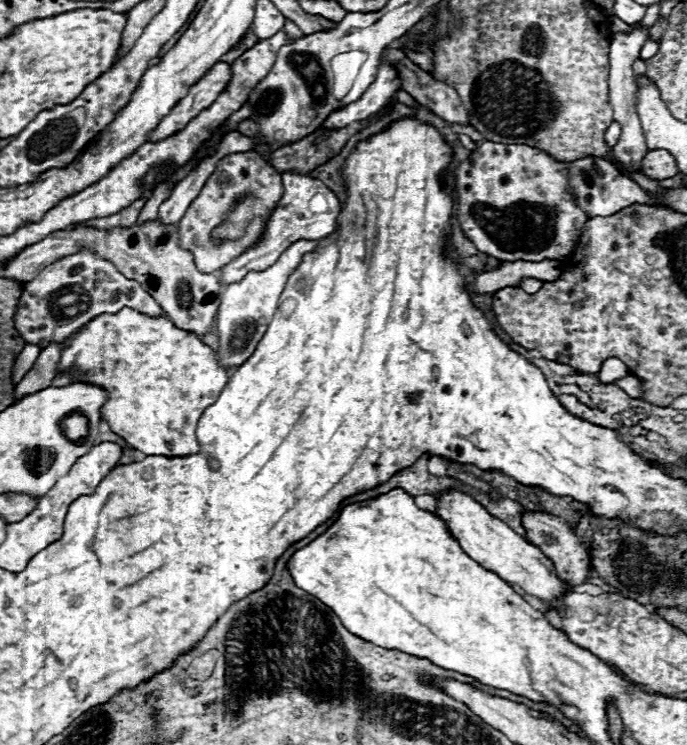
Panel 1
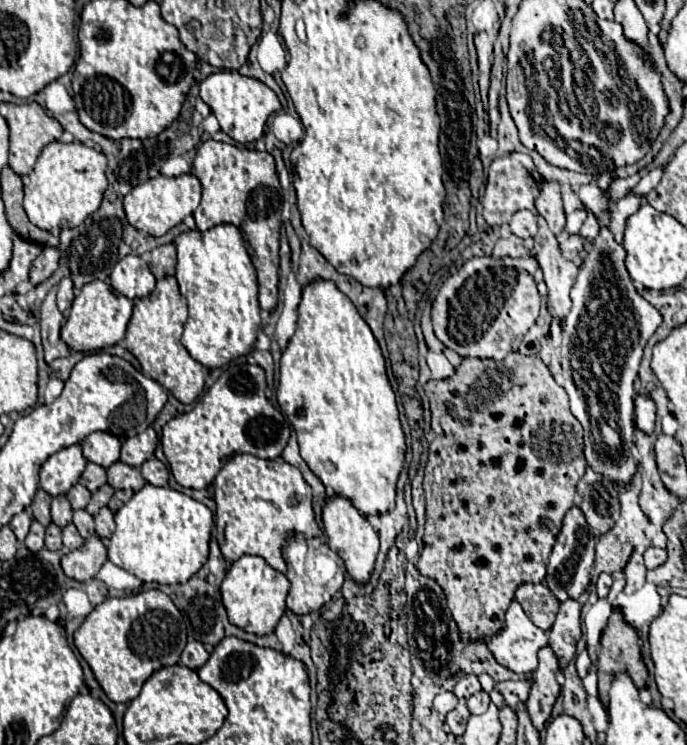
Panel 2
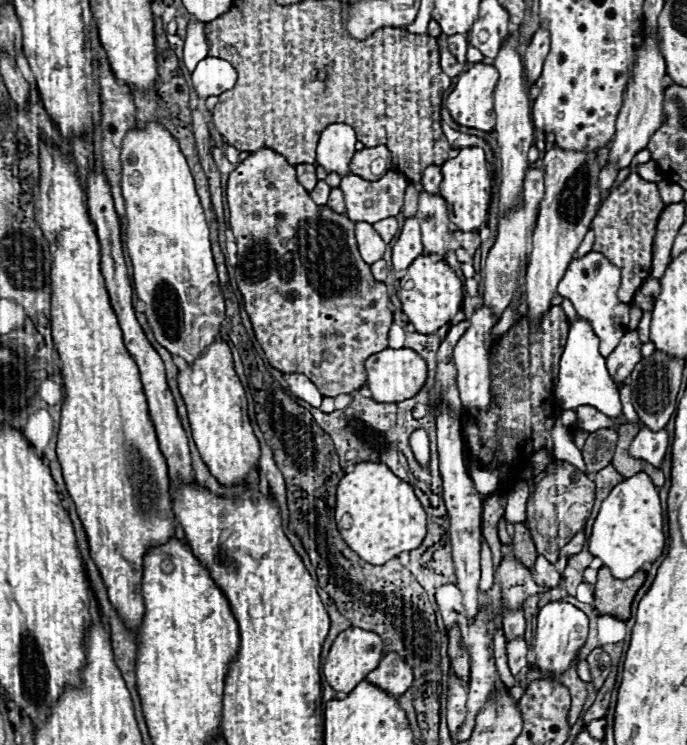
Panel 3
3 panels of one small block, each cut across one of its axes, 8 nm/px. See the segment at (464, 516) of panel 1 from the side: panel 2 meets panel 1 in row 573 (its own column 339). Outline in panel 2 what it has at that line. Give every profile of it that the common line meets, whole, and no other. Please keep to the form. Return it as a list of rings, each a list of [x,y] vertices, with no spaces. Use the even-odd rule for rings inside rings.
[[[332,494],[326,496],[322,504],[322,522],[324,522],[324,532],[328,536],[328,546],[344,560],[350,578],[356,582],[366,582],[370,578],[378,554],[378,534],[374,532],[368,518],[362,518],[362,514],[354,510],[354,504],[348,498]]]

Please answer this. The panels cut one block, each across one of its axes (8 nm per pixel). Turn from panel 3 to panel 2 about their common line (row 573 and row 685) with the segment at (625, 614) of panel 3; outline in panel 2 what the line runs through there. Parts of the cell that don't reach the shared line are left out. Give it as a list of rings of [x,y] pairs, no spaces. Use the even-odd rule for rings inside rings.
[[[614,608],[610,618],[608,618],[608,624],[602,632],[602,642],[600,642],[600,654],[598,654],[598,692],[600,692],[600,700],[602,704],[606,706],[608,702],[608,690],[610,690],[610,682],[614,678],[616,672],[628,672],[634,680],[634,684],[638,688],[644,688],[646,686],[646,678],[648,678],[648,670],[646,670],[646,664],[642,660],[642,650],[640,650],[640,642],[638,642],[638,630],[634,630],[634,626],[630,626],[624,618],[624,614]]]

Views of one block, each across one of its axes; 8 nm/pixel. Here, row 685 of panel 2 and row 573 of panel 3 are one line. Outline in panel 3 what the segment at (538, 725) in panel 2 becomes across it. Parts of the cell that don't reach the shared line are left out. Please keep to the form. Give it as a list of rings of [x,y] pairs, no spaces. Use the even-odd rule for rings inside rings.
[[[544,556],[536,558],[532,576],[534,576],[534,582],[542,588],[554,588],[560,584],[560,574],[554,570],[554,566]]]

